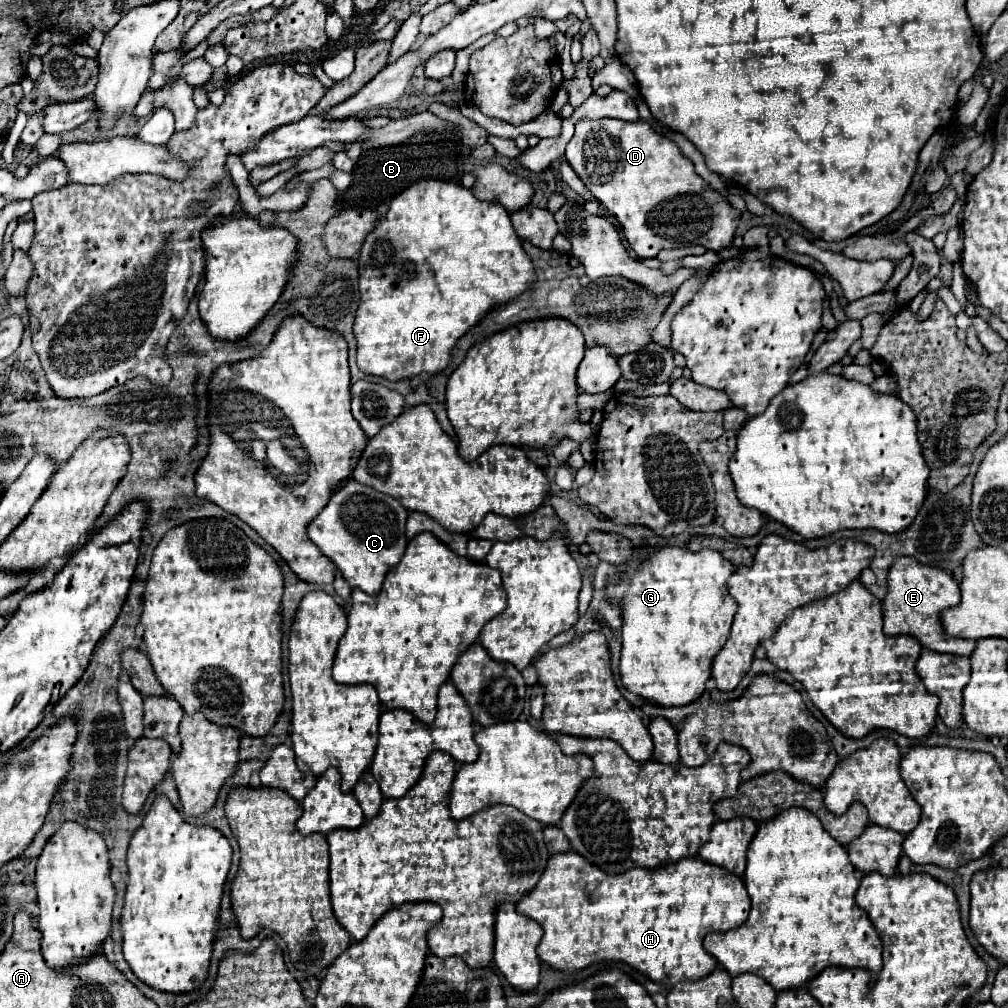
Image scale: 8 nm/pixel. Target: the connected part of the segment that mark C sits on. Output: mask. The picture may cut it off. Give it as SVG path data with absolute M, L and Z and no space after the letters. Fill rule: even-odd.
M348 480L338 492L334 492L328 506L308 526L308 536L318 550L336 564L352 588L378 594L386 572L398 564L408 546L406 508L394 496L376 492L356 480Z

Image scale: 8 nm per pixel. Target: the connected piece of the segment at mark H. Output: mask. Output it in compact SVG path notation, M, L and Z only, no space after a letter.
M570 850L548 860L536 890L526 894L516 904L516 910L542 926L544 936L538 946L538 958L554 970L578 972L598 962L624 962L648 976L652 982L674 986L684 980L698 980L698 976L706 976L706 972L712 972L718 966L702 946L704 936L742 926L750 912L750 896L738 876L714 864L704 864L698 858L684 858L658 870L634 868L610 876Z

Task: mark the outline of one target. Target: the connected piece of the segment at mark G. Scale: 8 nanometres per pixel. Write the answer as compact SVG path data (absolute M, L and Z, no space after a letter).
M666 546L660 552L652 552L650 560L640 562L638 550L634 550L630 562L624 566L628 572L620 580L608 584L608 594L618 600L624 612L622 624L622 658L620 676L622 684L636 696L656 706L686 706L698 700L706 682L712 676L712 660L730 636L730 628L736 614L736 602L730 598L726 580L734 574L734 566L714 550L690 552L686 548Z

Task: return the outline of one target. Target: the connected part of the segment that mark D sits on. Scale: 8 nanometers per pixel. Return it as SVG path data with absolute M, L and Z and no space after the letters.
M614 118L580 120L576 132L566 146L566 160L592 192L592 196L618 218L630 248L638 258L656 258L662 248L704 246L708 250L724 250L732 246L734 230L740 222L740 210L730 206L716 190L712 190L696 172L694 164L666 136L658 134L648 122L624 122Z

